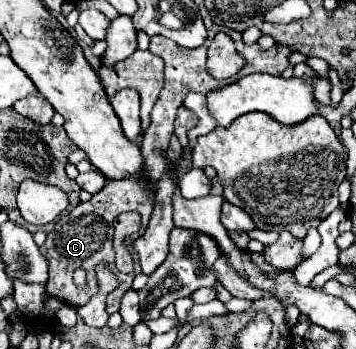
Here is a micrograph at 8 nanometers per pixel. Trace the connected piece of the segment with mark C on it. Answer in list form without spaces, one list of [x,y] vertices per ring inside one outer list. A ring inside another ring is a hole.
[[[153,36],[153,38],[151,38],[151,48],[149,48],[149,50],[165,62],[165,76],[163,76],[165,84],[163,84],[163,90],[161,90],[161,94],[159,94],[159,100],[157,100],[155,106],[153,106],[153,112],[151,112],[151,126],[149,126],[147,132],[143,134],[143,142],[141,142],[143,166],[141,166],[141,170],[139,170],[135,176],[123,178],[123,180],[119,180],[119,182],[115,182],[115,184],[109,180],[109,182],[105,184],[105,188],[103,188],[99,194],[95,194],[89,202],[81,202],[71,214],[65,214],[65,216],[57,218],[55,230],[47,236],[45,244],[41,246],[41,252],[45,252],[45,258],[49,260],[49,288],[47,288],[49,296],[59,298],[59,300],[63,300],[63,302],[67,302],[69,306],[75,306],[75,308],[81,306],[81,304],[85,304],[85,302],[89,300],[89,296],[93,296],[93,294],[97,292],[97,282],[95,282],[95,272],[93,272],[93,268],[95,268],[99,262],[107,262],[111,268],[115,268],[116,270],[116,267],[113,266],[113,258],[111,258],[113,218],[119,216],[119,214],[123,214],[123,212],[127,212],[127,210],[135,210],[135,212],[141,214],[141,228],[139,228],[139,232],[137,232],[135,236],[141,236],[141,234],[145,232],[147,222],[149,222],[149,216],[151,216],[151,208],[153,208],[153,204],[155,204],[155,184],[157,184],[159,176],[165,172],[169,138],[171,138],[171,134],[173,134],[173,120],[175,120],[177,108],[179,108],[179,106],[183,104],[183,100],[185,100],[185,94],[189,94],[189,92],[209,94],[211,90],[219,90],[219,88],[223,88],[223,86],[227,86],[227,84],[237,82],[241,76],[255,74],[255,72],[257,72],[257,74],[281,74],[281,72],[289,66],[287,56],[291,54],[291,48],[279,48],[279,46],[273,46],[271,50],[263,52],[263,50],[257,48],[255,44],[253,44],[253,50],[251,50],[251,48],[245,48],[245,46],[241,44],[241,48],[239,48],[241,52],[239,52],[239,54],[245,58],[245,66],[243,66],[235,76],[231,76],[229,80],[215,80],[215,78],[209,76],[209,72],[207,72],[207,68],[205,68],[205,64],[207,64],[207,46],[201,46],[201,48],[195,48],[195,50],[187,50],[187,48],[177,46],[175,42],[171,42],[171,40],[167,40],[167,38]],[[77,268],[83,268],[83,270],[89,274],[87,290],[79,290],[79,288],[75,286],[75,282],[73,282],[73,270],[77,270]]]

